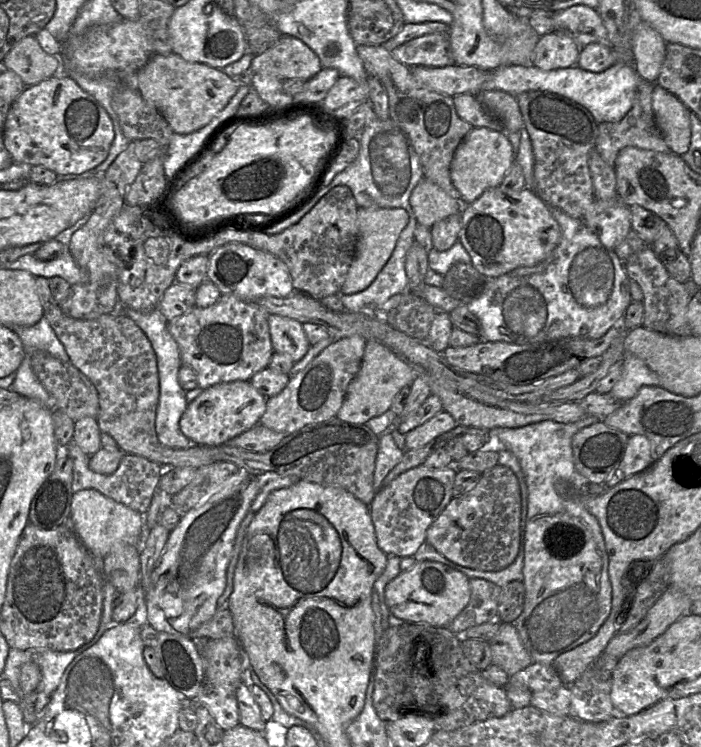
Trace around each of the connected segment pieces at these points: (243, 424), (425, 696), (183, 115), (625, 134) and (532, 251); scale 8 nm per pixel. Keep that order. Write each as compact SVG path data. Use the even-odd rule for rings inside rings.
M236 380L206 388L187 405L179 422L181 432L199 446L218 446L259 424L267 398L249 381Z
M405 622L399 626L389 626L382 634L382 637L377 642L375 659L374 659L374 688L373 688L373 706L380 719L385 722L392 722L398 719L405 718L409 715L425 714L432 717L436 721L436 730L453 731L475 722L481 722L492 718L501 718L513 710L509 701L505 687L499 687L488 680L482 674L482 671L474 667L463 653L461 646L462 636L459 640L447 640L442 635L435 635L434 631L447 630L447 627L433 627L429 624L414 624ZM441 708L443 711L437 715L436 709Z
M171 53L154 54L136 74L136 87L144 100L165 118L174 133L189 134L207 125L221 112L240 85L222 69L189 62Z
M639 77L639 84L637 86L633 106L625 117L615 122L598 123L596 150L600 153L603 160L611 167L615 166L615 161L619 152L625 147L633 146L663 153L671 151L665 143L661 130L654 117L652 97L656 85L657 83L655 82L650 82Z
M500 186L490 188L473 203L463 204L459 240L469 253L473 266L486 278L540 263L552 253L560 239L561 229L551 214L550 206L527 187L519 191L503 191Z

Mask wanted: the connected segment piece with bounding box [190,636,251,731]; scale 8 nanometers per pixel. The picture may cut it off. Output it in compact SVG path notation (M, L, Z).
M235 636L202 641L200 654L205 663L204 678L197 698L190 700L204 706L225 731L240 724L236 691L244 682L244 671L251 669L249 658Z

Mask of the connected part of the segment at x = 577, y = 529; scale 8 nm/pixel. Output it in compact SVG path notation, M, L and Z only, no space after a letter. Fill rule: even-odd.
M587 415L569 424L541 421L520 428L496 428L490 430L495 445L512 453L524 473L528 489L528 512L526 518L523 584L525 587L524 608L512 623L520 640L530 654L533 663L552 665L561 654L593 638L609 616L612 608L612 586L609 579L609 558L601 526L598 520L579 503L561 497L556 491L556 482L563 480L575 489L590 495L602 495L610 489L605 483L592 484L581 475L573 461L572 437L581 429L600 421Z

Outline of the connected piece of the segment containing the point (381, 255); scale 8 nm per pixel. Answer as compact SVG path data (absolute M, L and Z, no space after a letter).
M360 208L358 210L358 240L354 259L349 267L341 293L349 295L361 292L371 285L389 260L400 233L409 221L402 208Z

